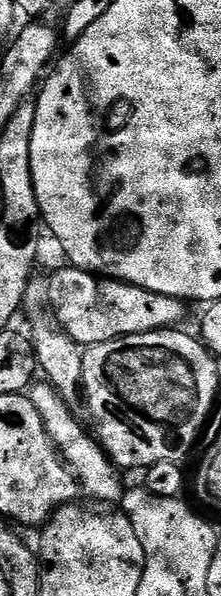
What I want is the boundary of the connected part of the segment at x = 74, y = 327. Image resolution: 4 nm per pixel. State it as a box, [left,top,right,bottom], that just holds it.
[49,268,188,347]

